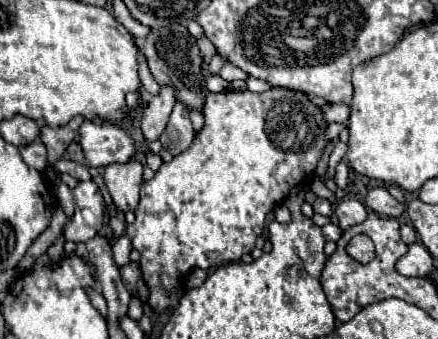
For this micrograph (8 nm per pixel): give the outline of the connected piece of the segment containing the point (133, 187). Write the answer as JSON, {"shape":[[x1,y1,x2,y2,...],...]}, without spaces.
{"shape":[[130,160,126,164,110,164,104,168,106,188,118,210,128,212,138,206,138,190,142,184,142,164]]}

